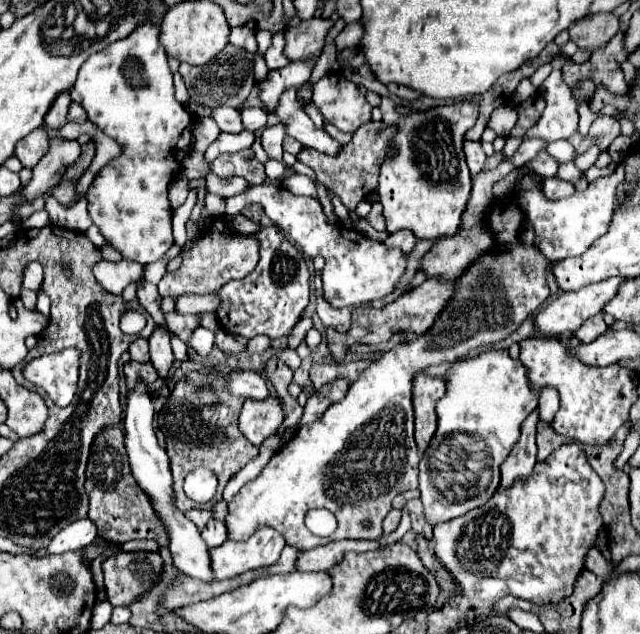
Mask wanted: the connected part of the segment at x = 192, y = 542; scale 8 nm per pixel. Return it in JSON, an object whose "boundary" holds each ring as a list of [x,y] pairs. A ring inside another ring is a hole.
{"boundary":[[[137,383],[135,391],[131,391],[127,395],[127,409],[125,409],[125,421],[123,421],[123,425],[125,425],[125,449],[127,449],[129,463],[131,463],[131,473],[137,481],[137,485],[149,497],[153,509],[157,513],[157,519],[167,529],[173,565],[179,571],[183,571],[185,575],[191,575],[191,577],[201,579],[201,581],[211,581],[213,571],[209,569],[207,543],[201,539],[201,533],[195,527],[195,523],[189,521],[185,517],[185,513],[179,511],[179,507],[175,505],[175,491],[173,491],[173,475],[171,475],[171,467],[169,467],[169,455],[163,447],[159,447],[151,421],[153,421],[151,395],[147,393],[143,383]]]}

